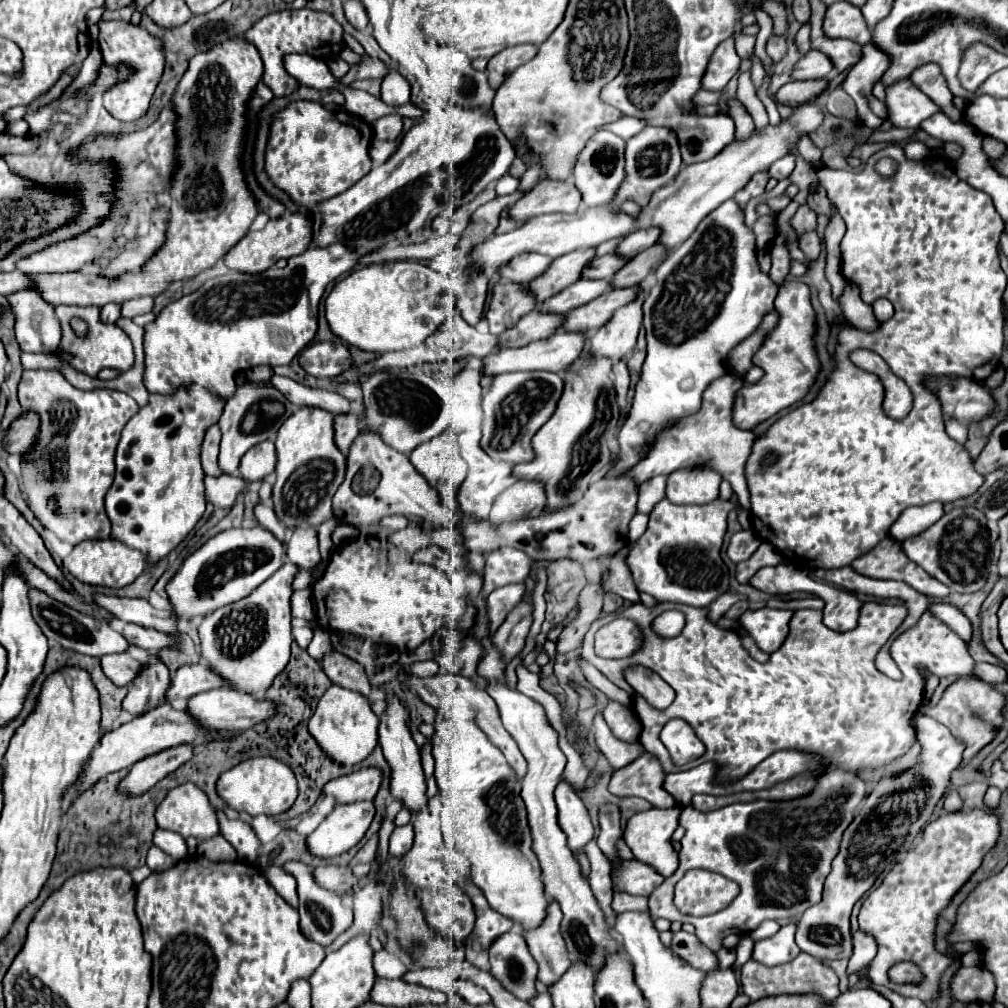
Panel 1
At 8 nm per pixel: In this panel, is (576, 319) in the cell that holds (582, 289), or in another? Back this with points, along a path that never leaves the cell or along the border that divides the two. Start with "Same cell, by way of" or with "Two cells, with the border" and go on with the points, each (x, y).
Two cells, with the border (565, 314), (572, 311), (572, 309), (577, 309), (586, 303), (596, 300), (600, 295), (611, 290)

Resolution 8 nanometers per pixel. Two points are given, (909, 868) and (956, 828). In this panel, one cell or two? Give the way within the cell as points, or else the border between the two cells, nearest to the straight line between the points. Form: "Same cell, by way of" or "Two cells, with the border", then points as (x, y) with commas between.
Same cell, by way of (942, 841)

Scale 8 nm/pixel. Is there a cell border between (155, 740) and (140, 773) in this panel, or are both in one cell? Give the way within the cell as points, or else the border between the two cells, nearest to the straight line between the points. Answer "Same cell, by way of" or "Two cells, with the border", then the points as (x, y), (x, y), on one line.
Two cells, with the border (129, 770), (140, 759), (148, 758), (157, 752), (168, 750), (170, 747), (177, 747), (184, 743), (196, 744)

